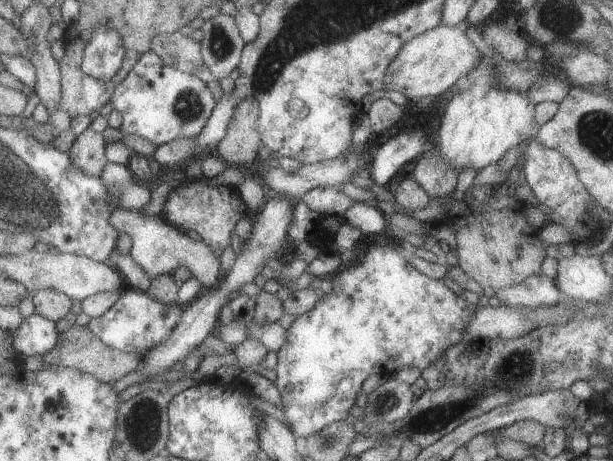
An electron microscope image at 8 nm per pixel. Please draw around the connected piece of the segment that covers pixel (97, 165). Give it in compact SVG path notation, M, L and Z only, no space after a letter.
M90 128L77 137L69 153L74 164L78 164L86 174L102 179L104 171L111 161L107 148L106 136Z

